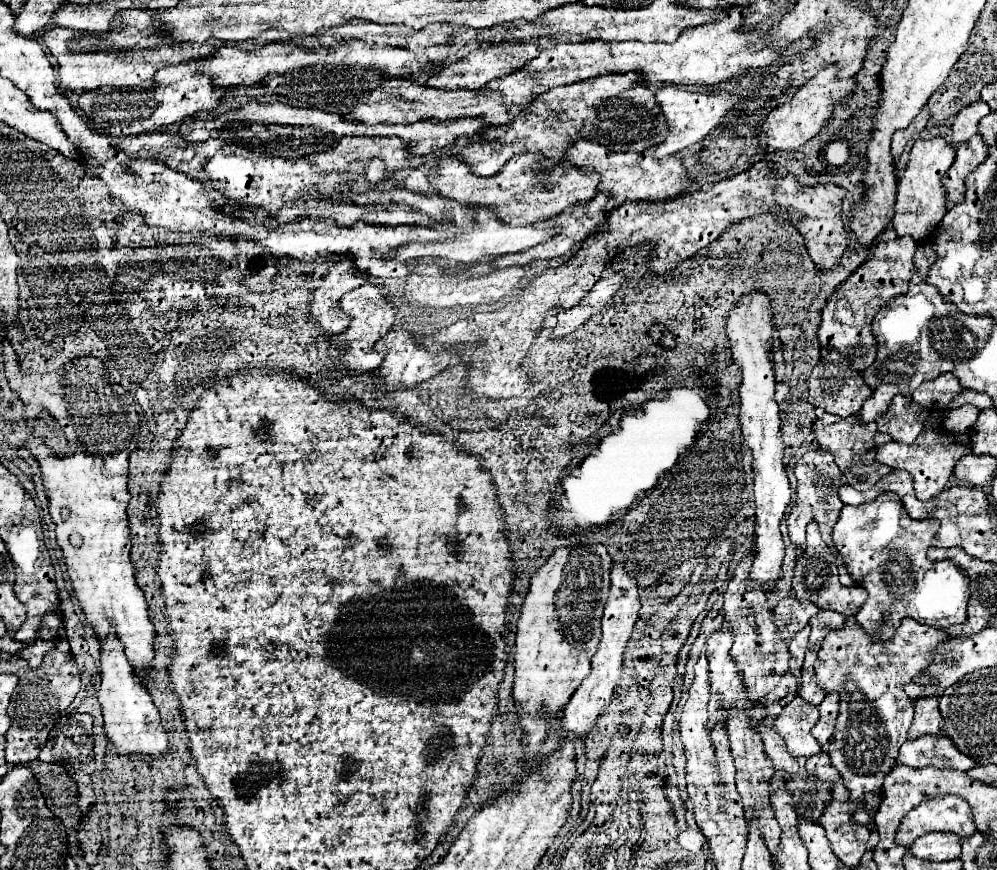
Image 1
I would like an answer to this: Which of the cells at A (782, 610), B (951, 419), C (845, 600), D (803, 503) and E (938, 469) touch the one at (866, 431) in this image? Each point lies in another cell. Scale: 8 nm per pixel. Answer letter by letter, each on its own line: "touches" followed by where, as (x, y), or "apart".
A: apart
B: apart
C: apart
D: touches (834, 462)
E: touches (881, 462)

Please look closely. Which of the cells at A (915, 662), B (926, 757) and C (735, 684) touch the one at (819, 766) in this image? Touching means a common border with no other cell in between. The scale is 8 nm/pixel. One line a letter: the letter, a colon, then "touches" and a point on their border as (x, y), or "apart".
A: touches (834, 766)
B: apart
C: apart

